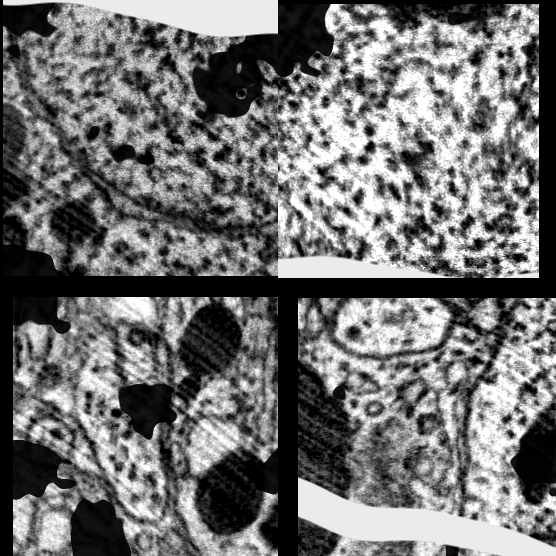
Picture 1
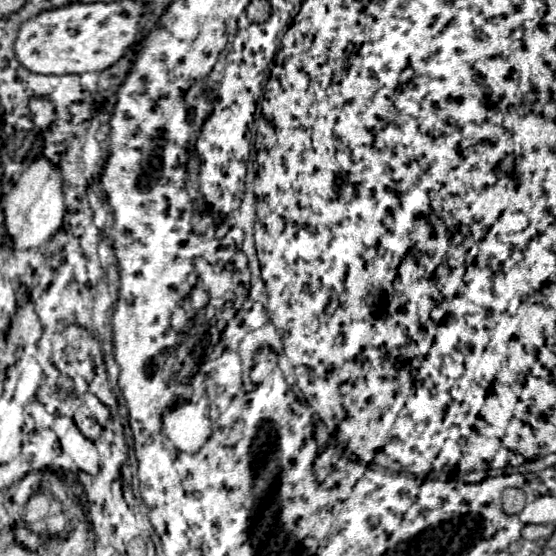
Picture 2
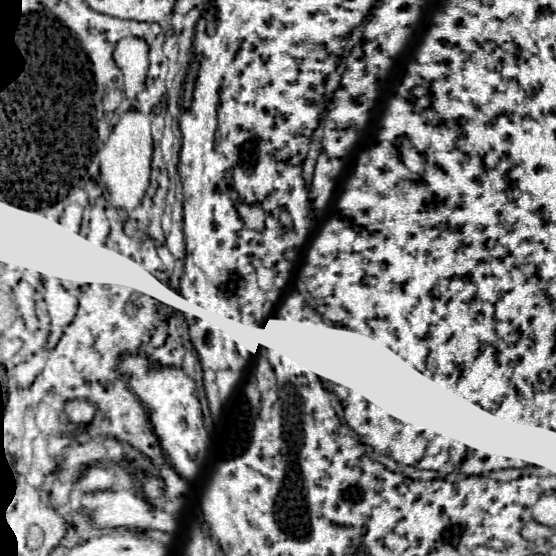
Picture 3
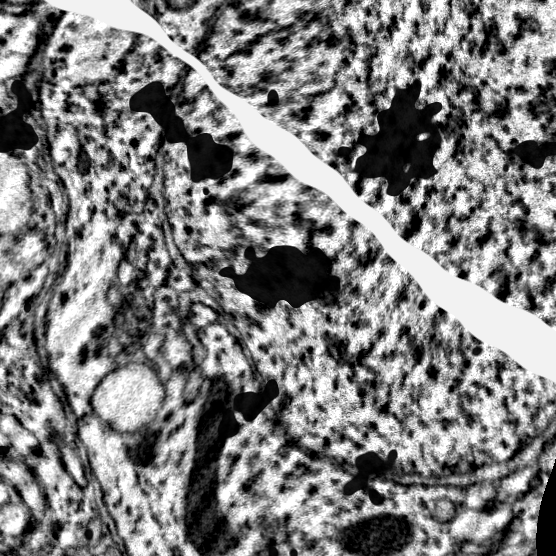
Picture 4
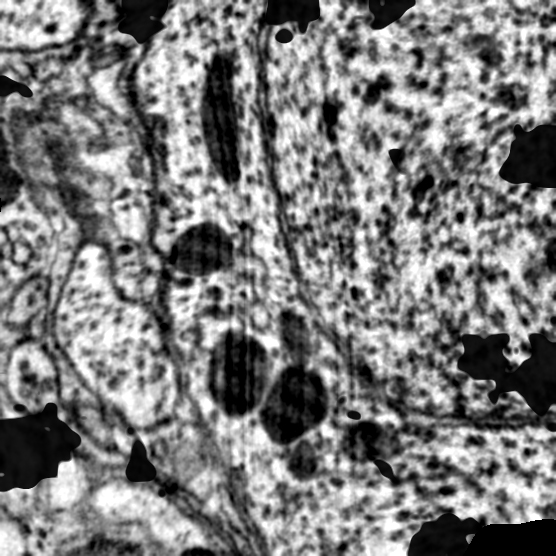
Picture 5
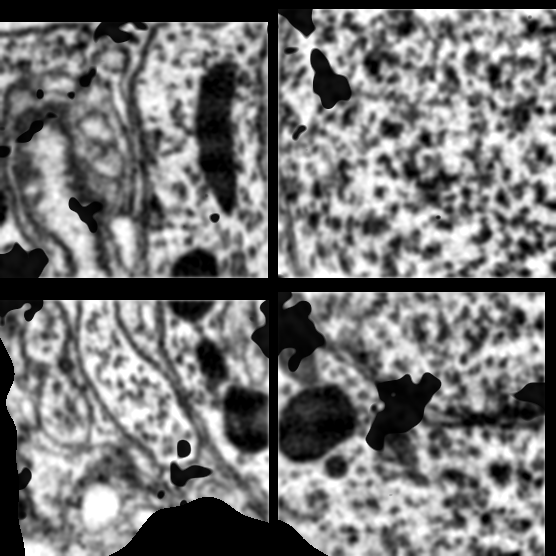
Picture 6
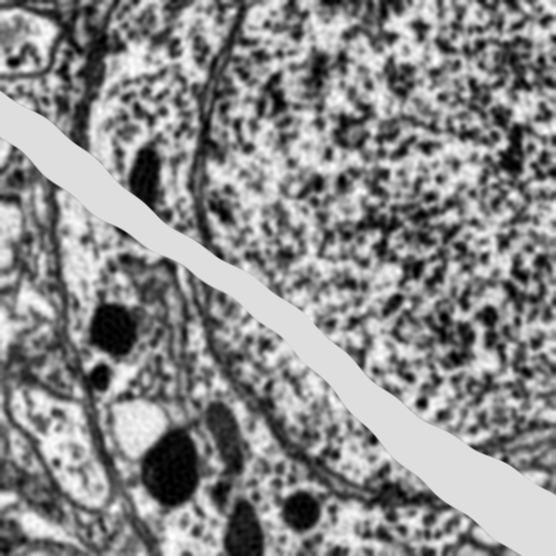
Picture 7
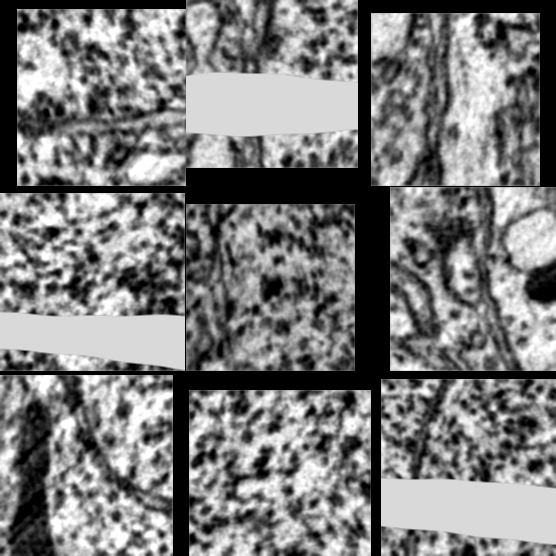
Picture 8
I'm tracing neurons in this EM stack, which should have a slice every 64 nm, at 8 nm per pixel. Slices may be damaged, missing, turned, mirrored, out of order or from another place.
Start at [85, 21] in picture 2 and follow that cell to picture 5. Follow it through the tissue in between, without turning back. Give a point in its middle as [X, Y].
[23, 18]

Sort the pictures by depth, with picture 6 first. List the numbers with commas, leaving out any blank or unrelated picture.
6, 5, 1, 7, 3, 8, 4, 2

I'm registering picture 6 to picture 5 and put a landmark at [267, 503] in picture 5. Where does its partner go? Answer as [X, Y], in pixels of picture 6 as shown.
[301, 508]

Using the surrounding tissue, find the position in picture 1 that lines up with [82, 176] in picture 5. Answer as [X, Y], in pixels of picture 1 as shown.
[403, 498]

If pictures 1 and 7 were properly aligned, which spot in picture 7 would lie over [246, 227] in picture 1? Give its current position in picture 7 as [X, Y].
[489, 446]

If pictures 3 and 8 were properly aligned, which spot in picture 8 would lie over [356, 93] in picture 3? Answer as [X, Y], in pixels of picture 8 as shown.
[436, 458]

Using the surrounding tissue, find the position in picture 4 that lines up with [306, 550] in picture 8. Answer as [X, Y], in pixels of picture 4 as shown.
[442, 333]

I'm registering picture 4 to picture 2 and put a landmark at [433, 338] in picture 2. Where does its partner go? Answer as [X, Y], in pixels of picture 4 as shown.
[378, 335]

